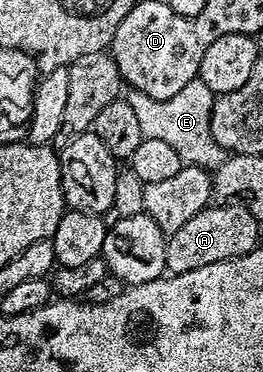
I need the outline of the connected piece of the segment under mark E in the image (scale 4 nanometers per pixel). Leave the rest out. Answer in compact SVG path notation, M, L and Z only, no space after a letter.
M195 80L187 84L187 88L179 88L179 92L175 92L175 96L167 100L155 100L151 96L140 94L138 90L129 90L127 101L135 110L135 117L139 120L143 138L163 140L170 148L175 148L175 152L179 152L182 163L204 166L206 170L212 172L227 157L227 152L219 148L219 144L215 144L215 138L211 136L214 97L207 84Z

